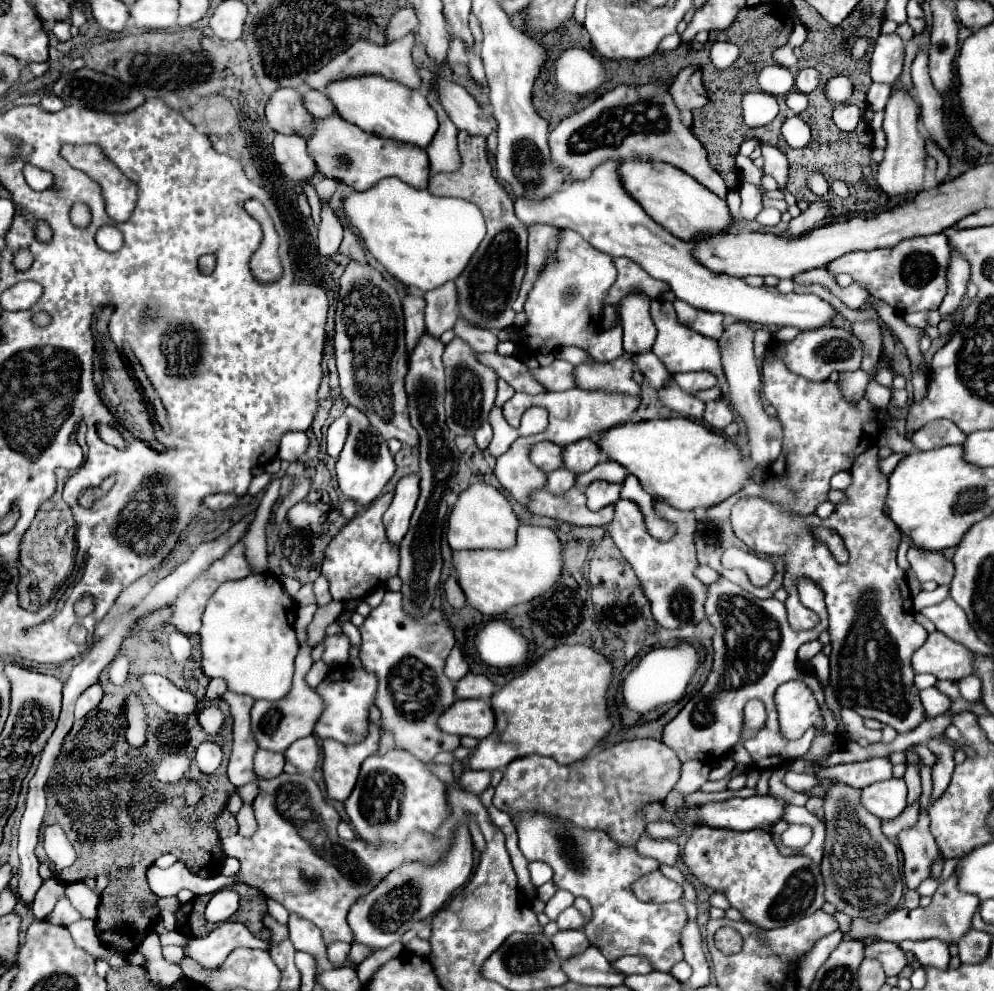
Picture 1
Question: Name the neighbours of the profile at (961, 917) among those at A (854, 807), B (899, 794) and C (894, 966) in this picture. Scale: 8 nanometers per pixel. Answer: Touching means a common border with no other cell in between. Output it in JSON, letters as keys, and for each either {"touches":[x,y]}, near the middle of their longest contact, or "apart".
{"A":{"touches":[890,912]},"B":"apart","C":{"touches":[883,940]}}

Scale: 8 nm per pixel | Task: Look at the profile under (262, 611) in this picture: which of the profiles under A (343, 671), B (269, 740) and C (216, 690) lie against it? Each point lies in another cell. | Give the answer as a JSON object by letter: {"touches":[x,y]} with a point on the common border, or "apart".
{"A":"apart","B":{"touches":[293,662]},"C":{"touches":[222,679]}}

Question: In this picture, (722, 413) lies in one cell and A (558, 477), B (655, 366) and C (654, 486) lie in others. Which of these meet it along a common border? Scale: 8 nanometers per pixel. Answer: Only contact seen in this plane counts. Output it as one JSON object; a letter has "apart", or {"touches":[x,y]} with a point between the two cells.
{"A":"apart","B":"apart","C":{"touches":[709,427]}}

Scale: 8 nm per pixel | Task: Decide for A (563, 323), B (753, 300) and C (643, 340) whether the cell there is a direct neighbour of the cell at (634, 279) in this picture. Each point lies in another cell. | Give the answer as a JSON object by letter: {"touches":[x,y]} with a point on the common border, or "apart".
{"A":{"touches":[615,279]},"B":{"touches":[644,270]},"C":{"touches":[632,294]}}

